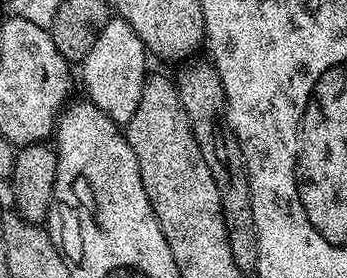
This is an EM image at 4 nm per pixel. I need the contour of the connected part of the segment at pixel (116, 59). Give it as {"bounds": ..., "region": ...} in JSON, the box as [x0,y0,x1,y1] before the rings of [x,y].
{"bounds":[80,17,148,125],"region":[[[112,17],[96,37],[96,45],[80,61],[82,83],[86,86],[89,102],[96,104],[109,119],[119,125],[132,121],[132,115],[140,102],[144,90],[148,69],[146,69],[148,52],[136,37],[136,29],[128,21]]]}

